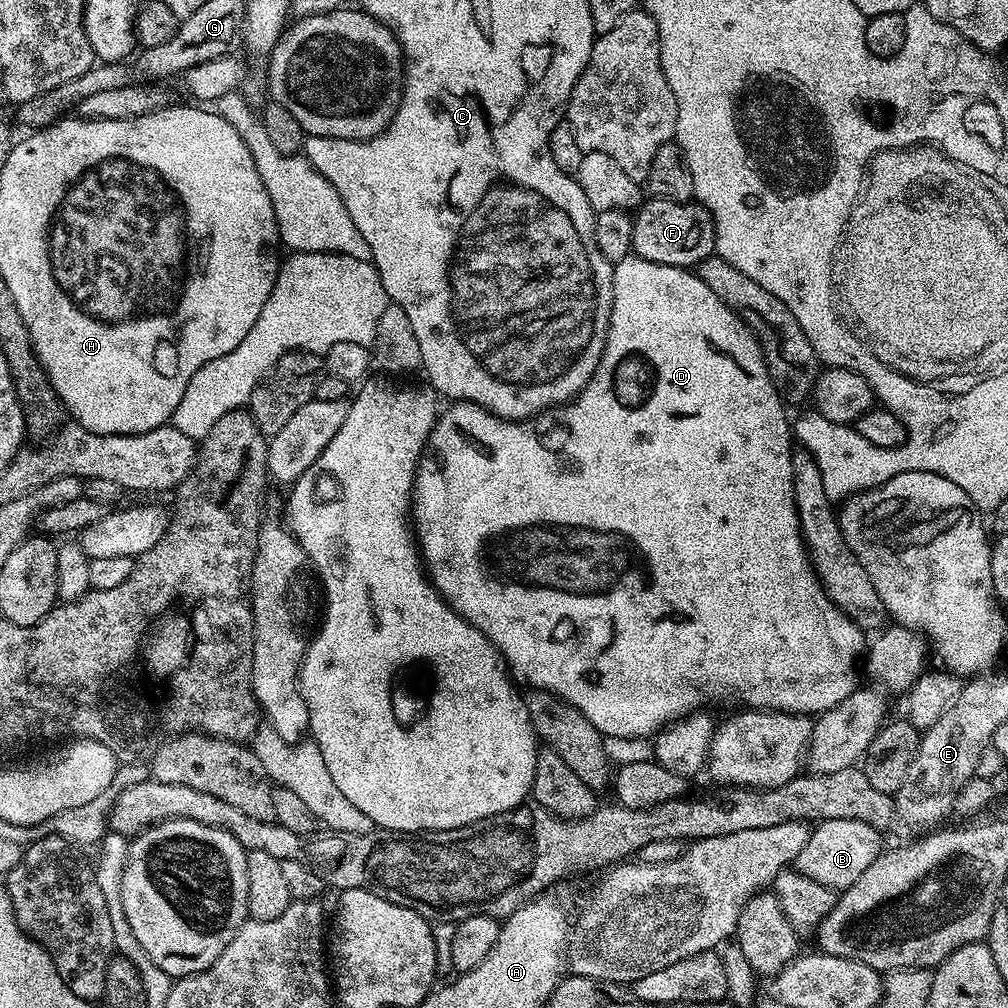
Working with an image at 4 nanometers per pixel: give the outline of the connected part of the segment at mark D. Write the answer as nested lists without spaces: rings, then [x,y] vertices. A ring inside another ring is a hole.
[[[639,258],[620,260],[614,265],[614,283],[616,285],[616,299],[610,314],[608,327],[608,346],[605,348],[600,365],[594,370],[591,382],[584,387],[581,395],[574,402],[559,405],[558,410],[539,413],[535,418],[523,422],[518,420],[501,420],[490,412],[481,410],[476,404],[467,402],[452,402],[447,406],[448,412],[441,411],[430,437],[430,450],[425,451],[420,465],[416,468],[416,487],[414,489],[414,531],[419,547],[422,549],[422,559],[425,569],[430,573],[432,585],[440,589],[440,595],[445,602],[456,611],[463,620],[471,620],[475,628],[490,638],[504,658],[505,665],[510,669],[513,677],[525,680],[532,690],[543,690],[569,700],[572,705],[586,717],[600,735],[617,736],[618,738],[655,737],[664,731],[665,727],[676,723],[677,720],[691,716],[697,710],[707,709],[707,704],[720,704],[723,700],[737,700],[740,706],[747,706],[752,710],[775,710],[777,712],[798,712],[801,714],[819,714],[838,706],[840,700],[847,698],[848,693],[855,692],[858,687],[856,681],[856,652],[863,653],[866,640],[856,636],[858,629],[844,612],[841,612],[831,598],[824,594],[824,588],[816,579],[815,572],[810,570],[808,549],[802,546],[800,539],[800,519],[794,515],[792,502],[792,453],[794,440],[791,435],[784,436],[784,408],[783,403],[776,404],[778,393],[768,374],[767,364],[762,362],[760,342],[753,333],[747,331],[739,323],[729,309],[723,307],[718,298],[710,290],[710,286],[698,282],[695,275],[682,274],[681,269],[665,268],[654,262],[646,262]]]

